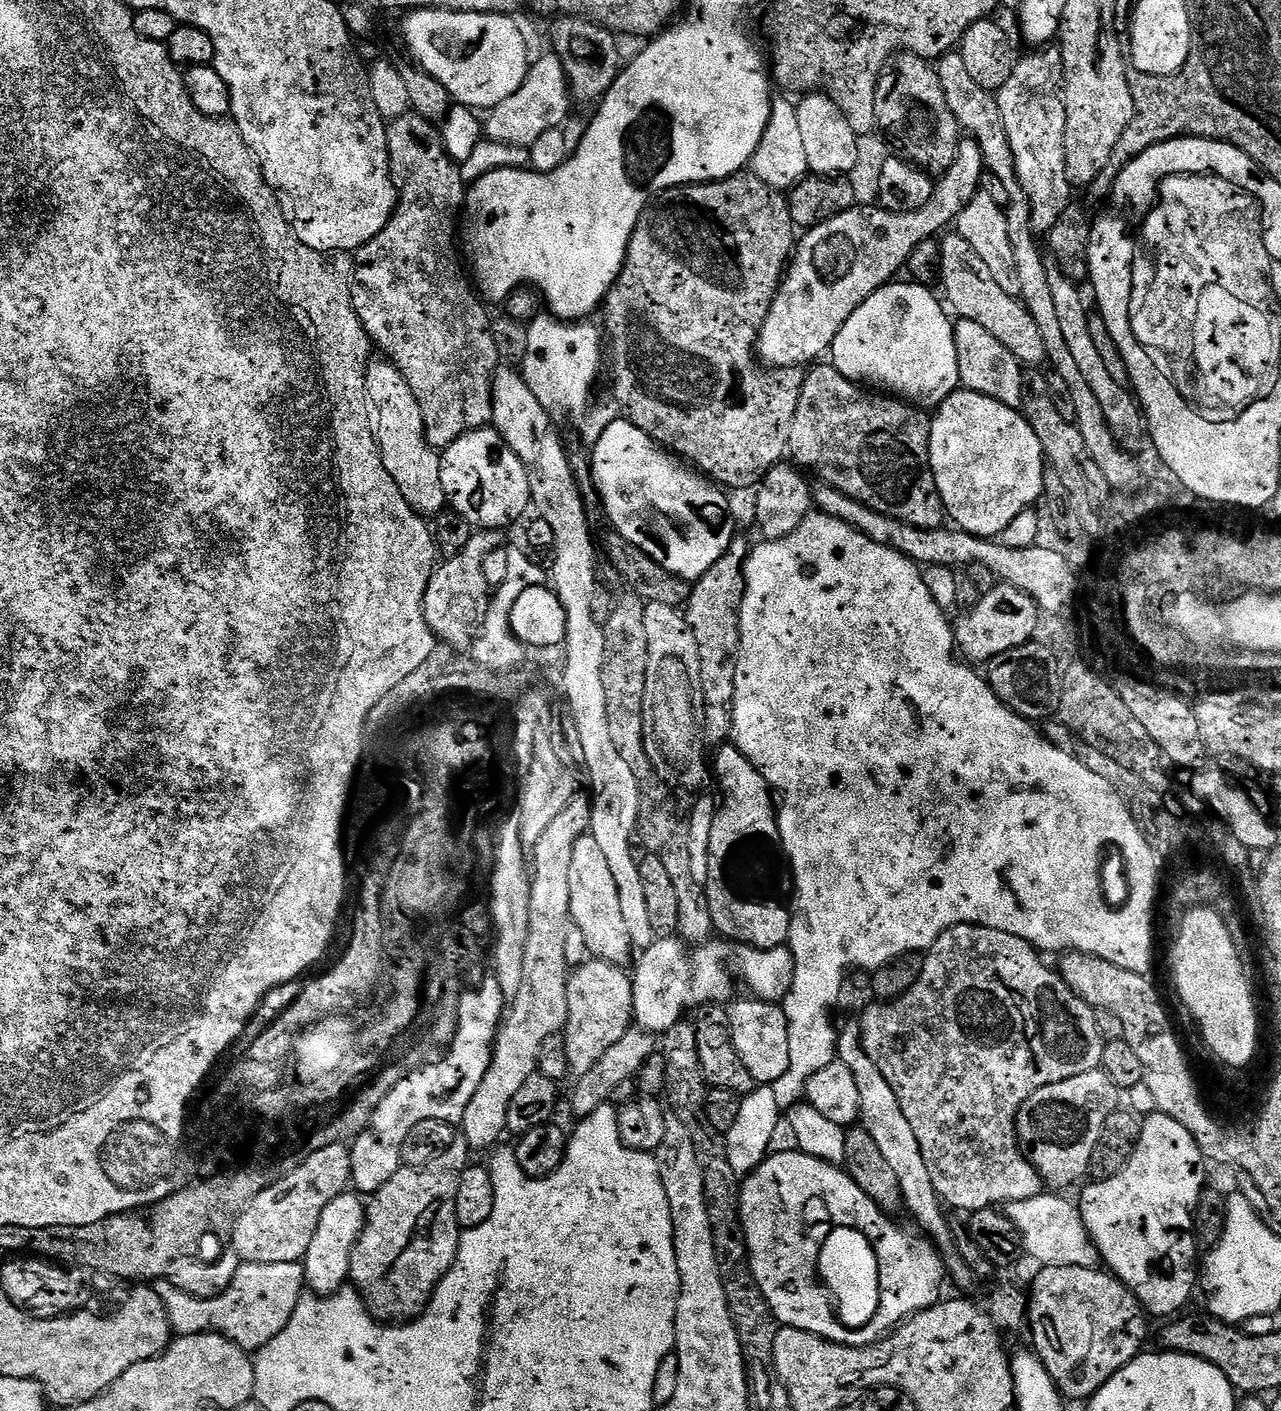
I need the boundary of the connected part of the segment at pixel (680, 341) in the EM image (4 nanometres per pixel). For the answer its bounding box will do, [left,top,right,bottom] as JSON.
[602,174,805,489]

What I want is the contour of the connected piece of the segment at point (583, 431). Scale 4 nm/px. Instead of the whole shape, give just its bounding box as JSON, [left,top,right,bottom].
[520,314,618,444]

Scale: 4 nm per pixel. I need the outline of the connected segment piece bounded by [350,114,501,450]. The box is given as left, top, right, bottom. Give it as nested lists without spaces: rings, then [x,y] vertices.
[[[409,114],[406,116],[400,116],[398,117],[398,119],[391,121],[391,123],[387,125],[387,130],[388,171],[391,173],[392,185],[395,188],[396,208],[393,209],[392,217],[386,222],[386,226],[382,229],[382,231],[378,233],[370,242],[366,242],[366,246],[362,246],[359,252],[355,253],[354,260],[357,260],[357,262],[360,263],[360,265],[358,265],[357,268],[355,265],[354,271],[351,273],[350,276],[350,280],[352,283],[352,306],[353,308],[355,308],[356,313],[358,314],[358,318],[362,322],[362,326],[364,327],[367,339],[371,341],[371,343],[373,340],[373,342],[376,343],[377,346],[380,347],[381,350],[389,356],[385,357],[387,357],[387,359],[391,361],[394,367],[396,367],[396,369],[398,369],[400,373],[402,373],[403,376],[406,378],[406,382],[410,386],[410,390],[414,394],[414,398],[416,399],[416,401],[418,402],[418,406],[422,410],[422,422],[424,423],[424,433],[426,434],[426,438],[428,439],[429,446],[437,450],[443,450],[445,448],[449,448],[450,445],[452,445],[452,443],[454,443],[458,438],[462,438],[463,436],[465,436],[465,434],[467,434],[468,432],[473,432],[474,430],[478,430],[479,428],[486,428],[492,424],[492,378],[501,361],[498,356],[498,352],[495,350],[494,338],[491,336],[492,320],[490,319],[490,315],[488,316],[487,310],[483,308],[483,306],[485,307],[485,305],[482,303],[481,297],[477,295],[477,293],[474,291],[473,285],[470,283],[469,277],[466,275],[465,269],[462,267],[462,260],[461,257],[458,255],[457,245],[456,248],[454,245],[452,245],[452,243],[454,243],[455,240],[456,243],[458,240],[458,224],[456,228],[456,216],[458,220],[458,213],[461,211],[462,201],[466,195],[466,184],[464,183],[464,181],[460,179],[459,167],[457,167],[454,161],[452,161],[452,159],[449,158],[447,152],[444,151],[444,141],[442,139],[441,133],[438,131],[437,125],[433,123],[433,121],[424,120],[422,119],[422,117],[417,116],[415,114]]]

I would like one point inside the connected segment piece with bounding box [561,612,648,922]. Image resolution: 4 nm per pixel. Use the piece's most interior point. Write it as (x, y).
(617, 801)

